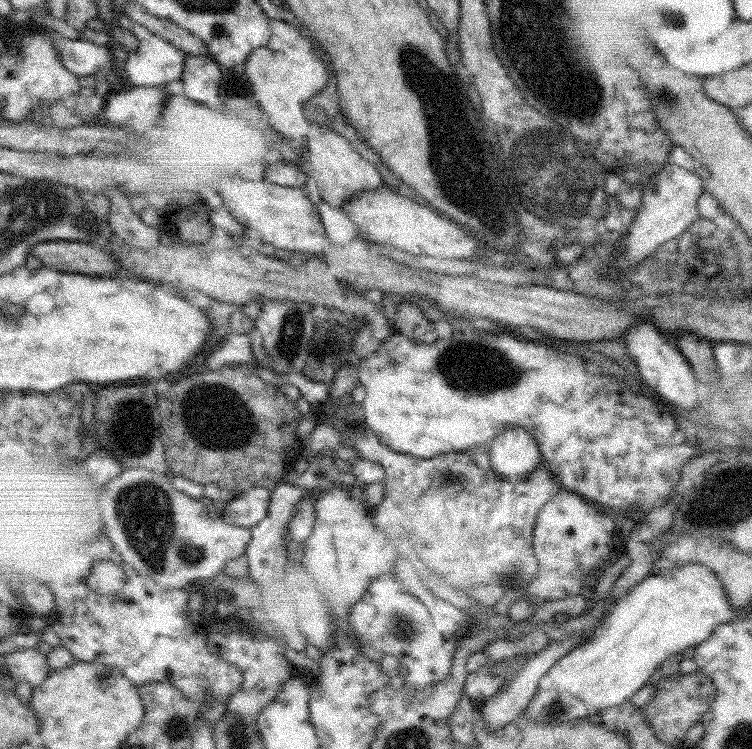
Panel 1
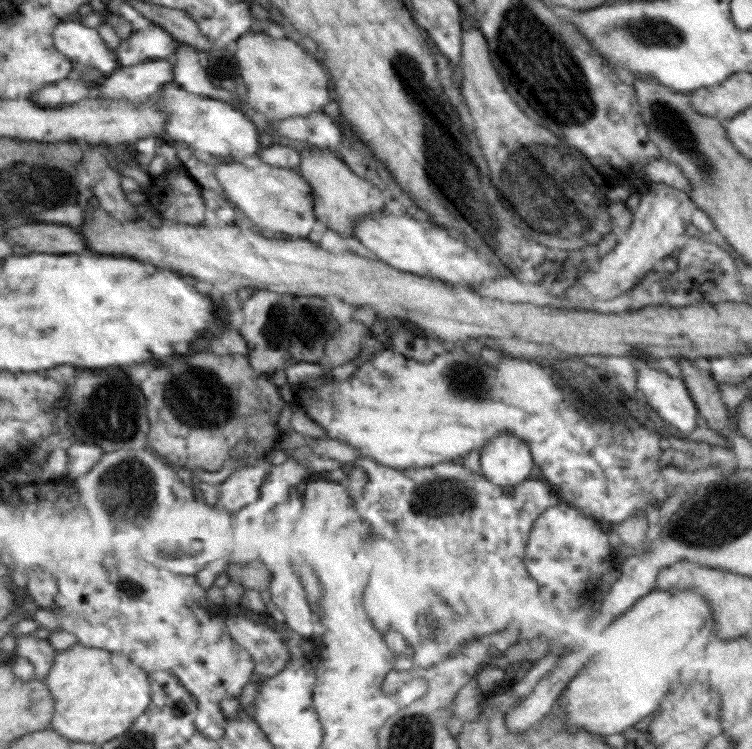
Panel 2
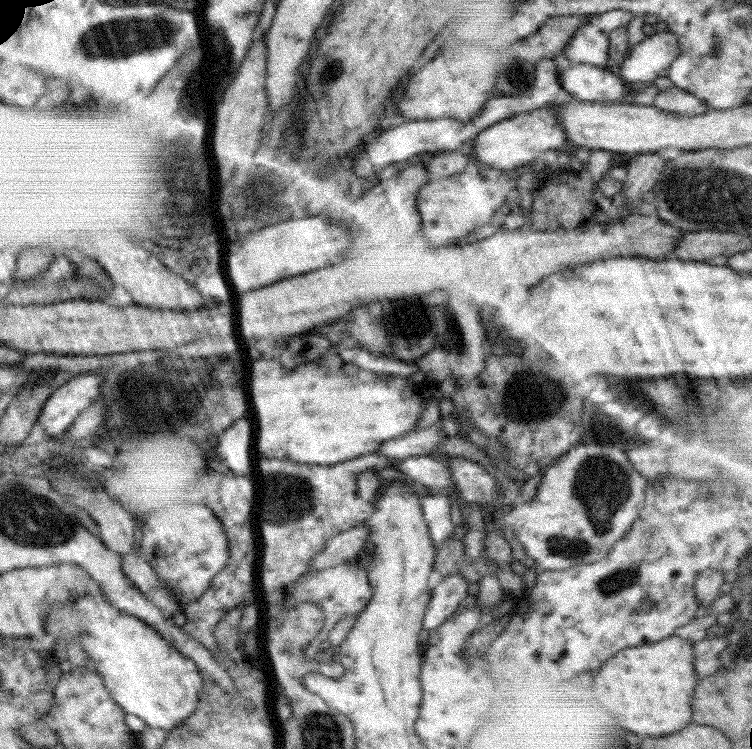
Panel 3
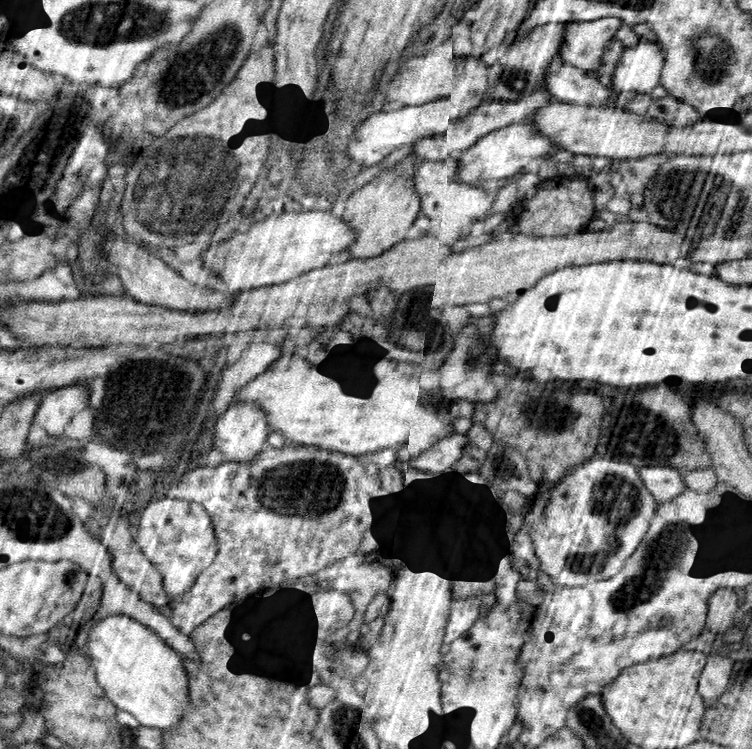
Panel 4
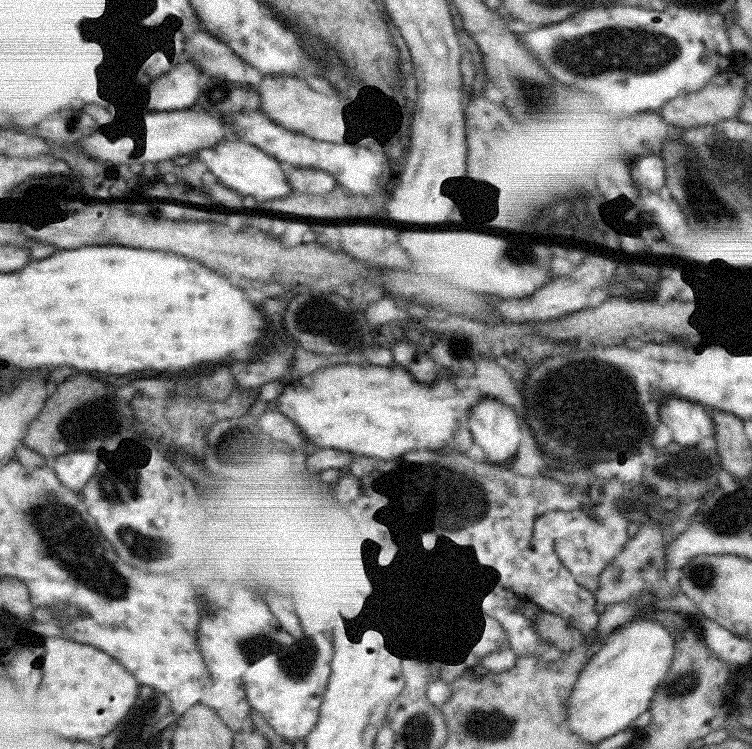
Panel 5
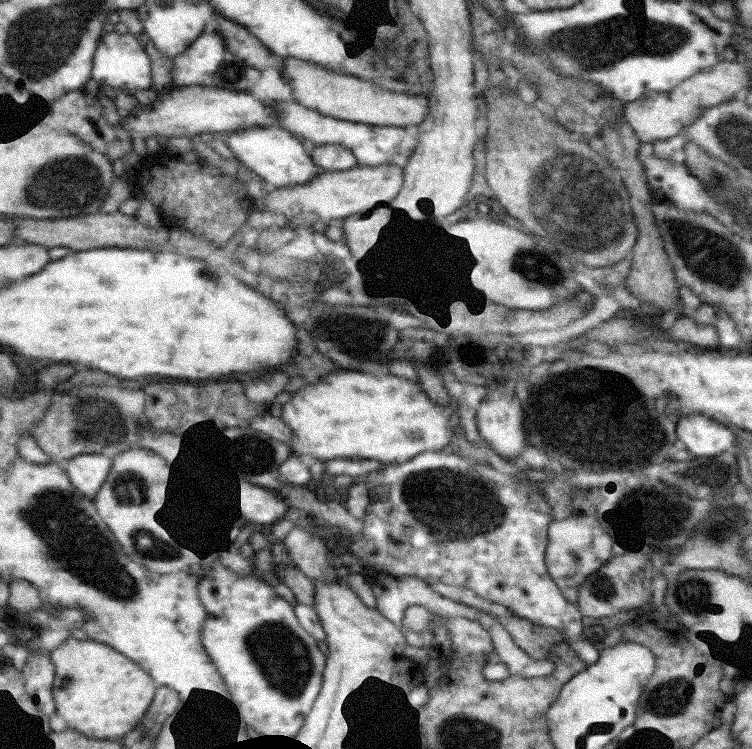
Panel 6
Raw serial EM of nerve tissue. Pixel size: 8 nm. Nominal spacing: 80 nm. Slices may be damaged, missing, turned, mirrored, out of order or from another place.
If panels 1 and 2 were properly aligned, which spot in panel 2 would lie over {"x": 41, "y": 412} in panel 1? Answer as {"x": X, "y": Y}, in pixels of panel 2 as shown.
{"x": 26, "y": 393}

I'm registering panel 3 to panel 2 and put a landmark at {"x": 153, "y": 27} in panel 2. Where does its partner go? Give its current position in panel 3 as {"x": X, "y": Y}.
{"x": 589, "y": 34}

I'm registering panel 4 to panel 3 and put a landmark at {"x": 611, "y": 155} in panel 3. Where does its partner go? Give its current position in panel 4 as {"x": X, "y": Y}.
{"x": 608, "y": 162}

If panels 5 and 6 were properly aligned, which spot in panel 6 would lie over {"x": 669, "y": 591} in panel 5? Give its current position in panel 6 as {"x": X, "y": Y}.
{"x": 655, "y": 606}

